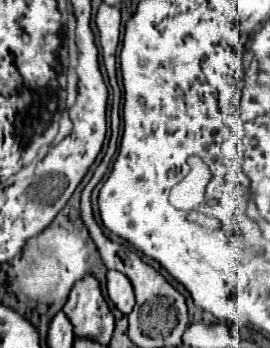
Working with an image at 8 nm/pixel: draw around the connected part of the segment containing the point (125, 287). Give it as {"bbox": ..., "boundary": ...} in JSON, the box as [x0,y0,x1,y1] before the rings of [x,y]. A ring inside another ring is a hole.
{"bbox":[106,270,134,314],"boundary":[[[108,270],[106,288],[108,288],[108,296],[116,304],[116,308],[122,314],[128,314],[134,306],[134,290],[132,290],[130,280],[118,270]]]}

